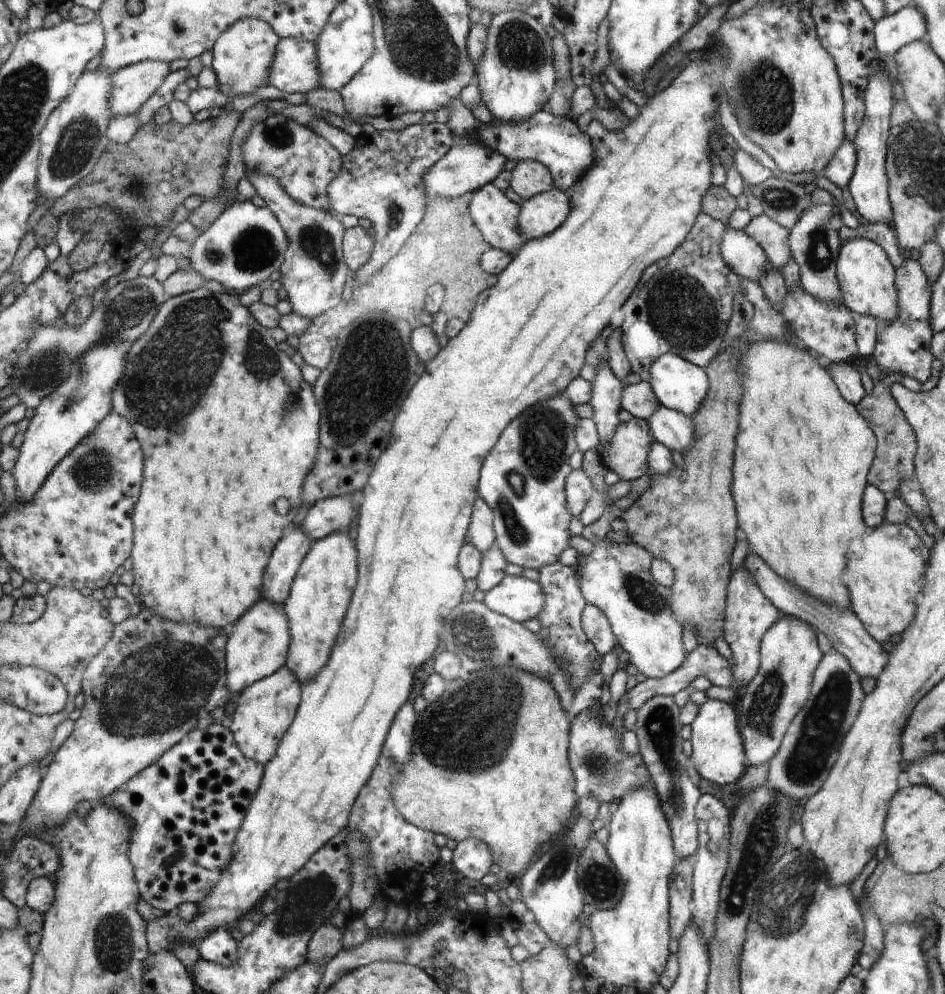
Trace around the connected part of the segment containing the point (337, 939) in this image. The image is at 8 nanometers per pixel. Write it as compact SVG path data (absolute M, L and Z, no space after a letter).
M332 923L320 926L311 938L310 948L307 949L307 961L318 964L318 970L323 973L328 962L343 948L341 940L341 930Z

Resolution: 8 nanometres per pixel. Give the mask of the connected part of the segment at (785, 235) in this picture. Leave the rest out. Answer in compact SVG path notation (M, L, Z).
M762 213L762 216L751 218L743 231L762 247L774 269L782 271L788 260L794 257L791 254L790 231L778 226L778 222L770 216Z

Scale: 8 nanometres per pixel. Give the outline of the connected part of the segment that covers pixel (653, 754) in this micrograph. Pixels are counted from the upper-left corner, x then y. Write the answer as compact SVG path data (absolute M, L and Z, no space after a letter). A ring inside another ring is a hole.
M656 695L637 707L636 724L633 728L639 743L639 754L646 763L648 772L652 776L654 789L658 794L662 812L668 820L672 832L672 846L682 858L696 858L698 850L698 828L696 824L695 806L701 792L690 779L686 771L691 758L682 752L683 739L680 729L683 727L680 719L681 707L674 703L672 695Z

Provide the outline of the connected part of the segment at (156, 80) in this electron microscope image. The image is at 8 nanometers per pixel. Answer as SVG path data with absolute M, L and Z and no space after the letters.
M144 60L119 70L110 100L112 116L136 114L164 86L170 74L170 62L162 60Z

